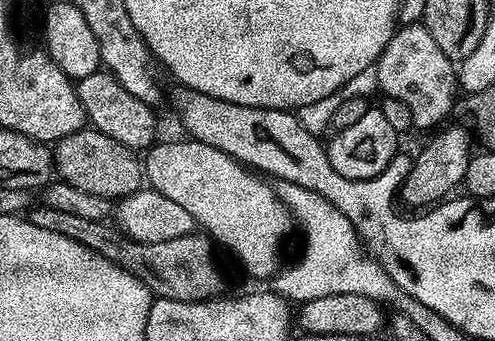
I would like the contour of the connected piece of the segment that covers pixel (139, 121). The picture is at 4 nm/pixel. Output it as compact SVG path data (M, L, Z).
M101 68L90 76L79 79L75 83L76 95L84 109L84 117L95 129L113 137L120 144L135 152L147 151L148 147L157 141L156 135L156 110L147 106L138 96L130 96L122 84Z

